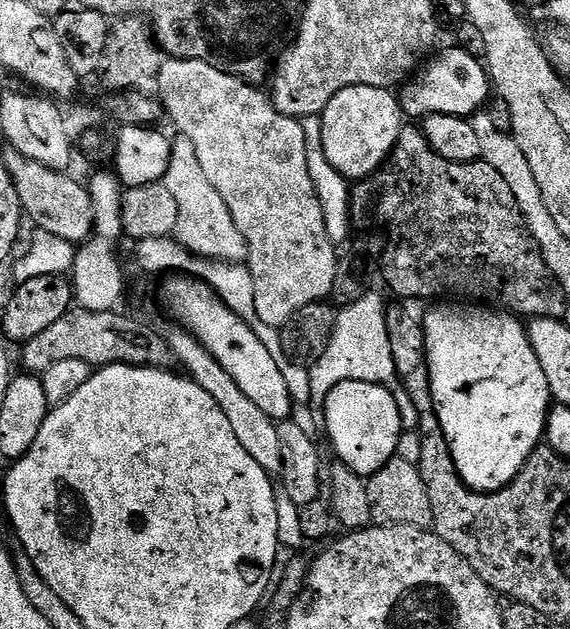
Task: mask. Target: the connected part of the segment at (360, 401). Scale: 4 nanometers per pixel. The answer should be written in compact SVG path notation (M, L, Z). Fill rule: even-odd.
M341 381L333 385L326 396L324 412L326 412L326 433L330 436L330 445L334 448L334 457L352 470L357 477L368 479L380 467L387 465L399 452L398 440L402 437L402 415L398 411L398 403L385 385L364 383L363 381Z

